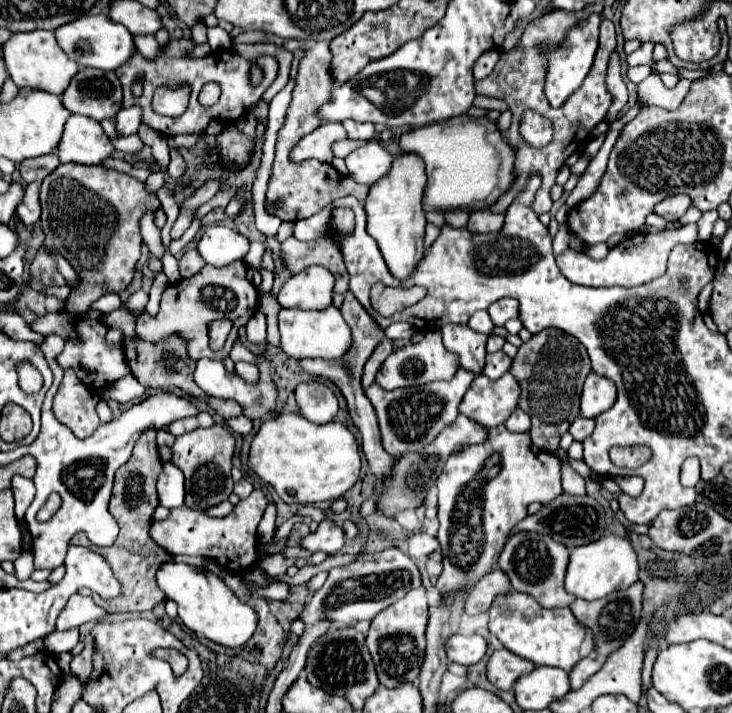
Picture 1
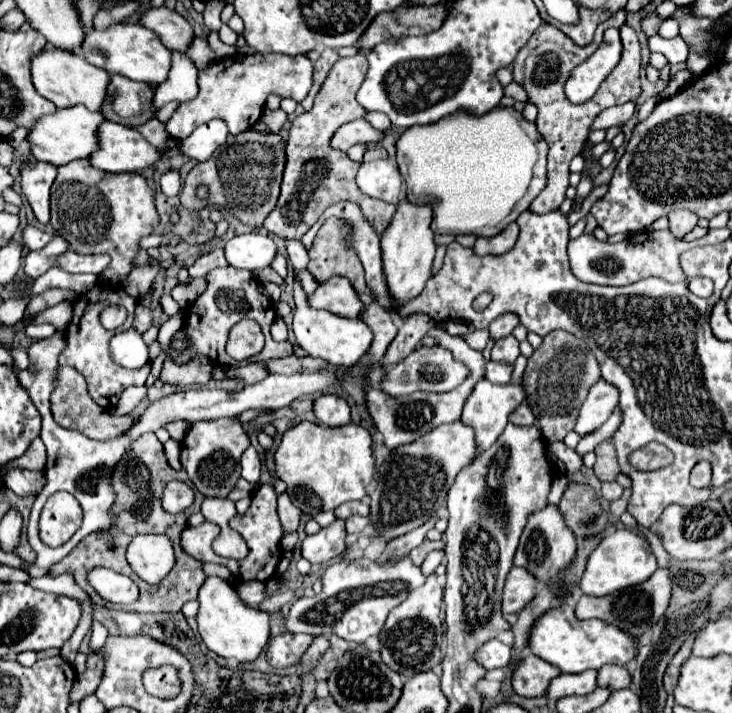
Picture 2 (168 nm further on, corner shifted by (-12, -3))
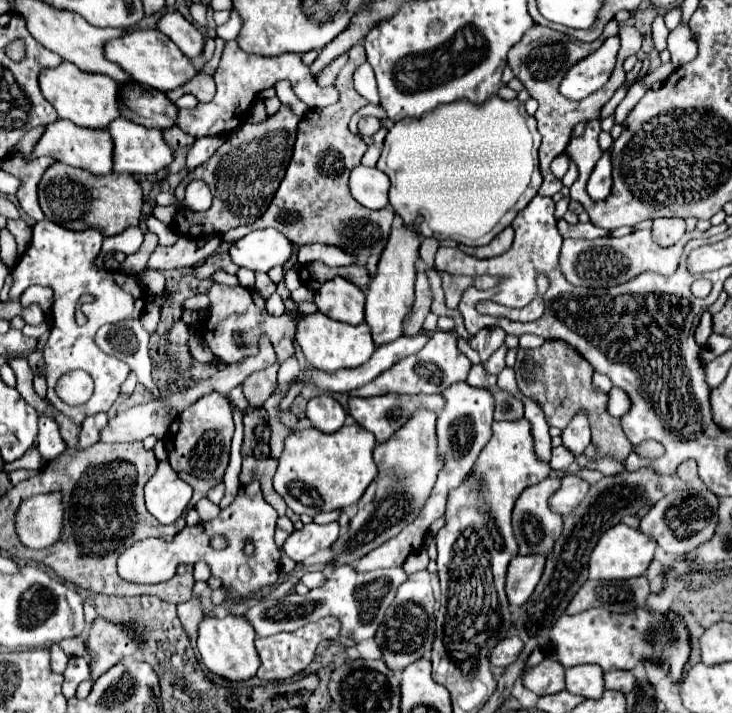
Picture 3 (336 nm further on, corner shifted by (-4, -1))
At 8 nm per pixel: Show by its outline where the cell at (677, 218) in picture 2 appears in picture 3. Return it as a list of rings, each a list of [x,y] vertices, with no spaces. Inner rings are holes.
[[[662,217],[662,219],[654,219],[652,225],[652,235],[654,241],[662,247],[670,247],[674,245],[686,231],[686,223],[684,219],[676,219],[676,217]]]

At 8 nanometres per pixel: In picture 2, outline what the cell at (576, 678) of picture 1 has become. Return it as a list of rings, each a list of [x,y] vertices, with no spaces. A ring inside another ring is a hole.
[[[604,665],[598,671],[598,685],[606,687],[610,691],[614,689],[626,689],[630,685],[632,677],[624,665]]]

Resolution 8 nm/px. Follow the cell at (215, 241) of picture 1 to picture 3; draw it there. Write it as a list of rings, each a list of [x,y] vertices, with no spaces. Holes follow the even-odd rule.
[[[276,229],[252,231],[232,243],[228,249],[232,261],[250,271],[268,271],[276,265],[282,265],[290,257],[290,251],[290,241]]]

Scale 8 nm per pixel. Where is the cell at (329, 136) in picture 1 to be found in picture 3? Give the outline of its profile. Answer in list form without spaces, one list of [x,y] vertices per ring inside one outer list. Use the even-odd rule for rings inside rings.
[[[364,117],[358,121],[360,135],[374,135],[378,129],[380,129],[380,121],[376,117]]]

